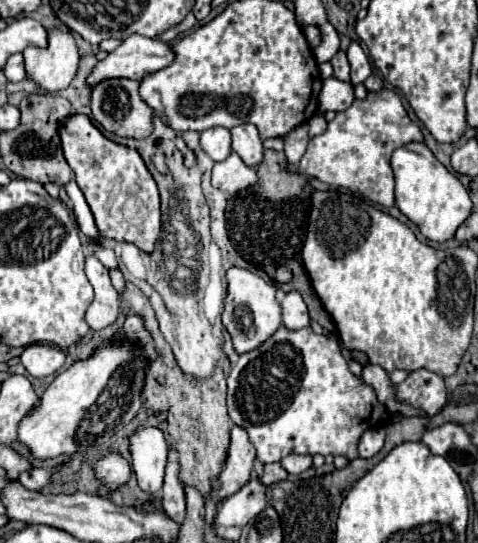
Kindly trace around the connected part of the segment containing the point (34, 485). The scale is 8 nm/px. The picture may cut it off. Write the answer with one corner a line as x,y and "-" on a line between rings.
34,463
30,471
24,471
18,475
18,483
22,483
26,489
32,489
32,491
38,491
42,487
48,485
52,473
56,471
56,467
52,465
40,465
40,463

